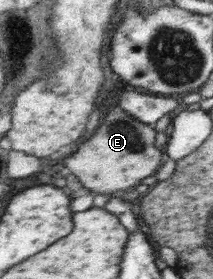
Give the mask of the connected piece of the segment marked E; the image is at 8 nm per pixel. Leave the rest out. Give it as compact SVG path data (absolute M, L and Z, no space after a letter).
M116 107L108 111L96 133L74 155L64 159L64 165L72 169L84 187L104 195L120 195L128 187L152 175L165 162L163 150L155 145L156 136L152 125L138 121L122 108Z

